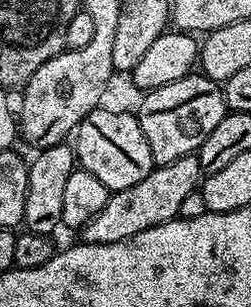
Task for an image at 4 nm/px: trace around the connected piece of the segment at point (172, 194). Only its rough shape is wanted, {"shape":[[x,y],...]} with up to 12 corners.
{"shape":[[197,153],[115,190],[80,231],[116,244],[178,217],[199,189]]}

